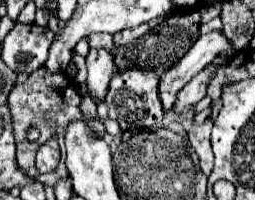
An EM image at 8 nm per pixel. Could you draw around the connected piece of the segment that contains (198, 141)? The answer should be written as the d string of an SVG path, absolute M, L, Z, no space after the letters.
M208 117L202 125L192 125L192 129L188 131L188 141L192 145L192 149L198 153L200 159L200 169L204 175L210 175L212 171L212 161L214 161L214 153L210 147L210 129L212 129L212 119Z

